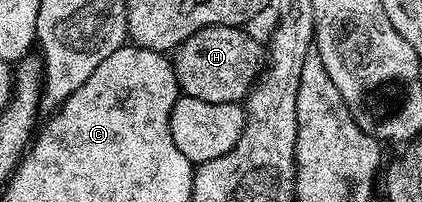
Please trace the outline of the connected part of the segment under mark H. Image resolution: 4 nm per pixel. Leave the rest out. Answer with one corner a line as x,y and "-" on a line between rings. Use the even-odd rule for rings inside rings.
210,25
206,29
198,29
182,45
171,52
172,67
176,70
176,80
183,94
198,97
198,101
211,103
240,103
247,100
248,92
256,86
265,66
266,51
252,35
247,35
244,27
231,27
230,25

